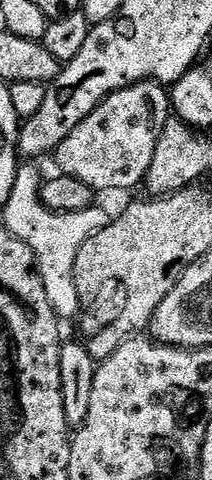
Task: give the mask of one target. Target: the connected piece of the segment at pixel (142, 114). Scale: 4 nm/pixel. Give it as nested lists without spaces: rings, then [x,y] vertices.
[[[137,81],[135,85],[129,85],[126,89],[116,91],[111,97],[105,97],[97,107],[92,111],[92,115],[88,115],[77,125],[68,135],[68,139],[64,139],[64,143],[60,143],[60,147],[55,149],[52,154],[52,160],[58,164],[57,172],[64,177],[75,177],[84,183],[88,183],[96,191],[102,189],[130,189],[133,185],[141,186],[146,179],[146,172],[152,167],[152,155],[156,155],[156,143],[160,139],[160,133],[164,131],[164,127],[172,120],[172,106],[170,104],[170,94],[165,84],[156,81]]]

